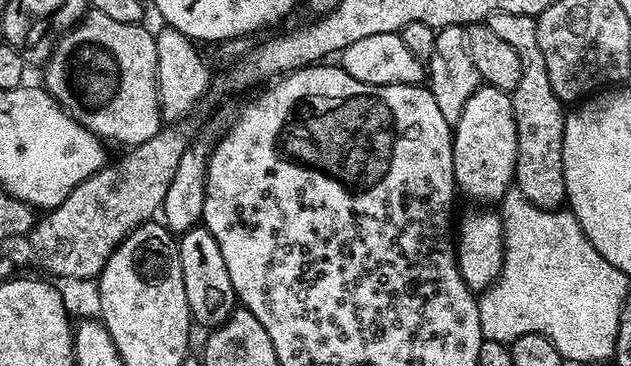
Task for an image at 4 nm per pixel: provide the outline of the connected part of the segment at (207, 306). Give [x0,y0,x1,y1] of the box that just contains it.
[176,226,238,329]

